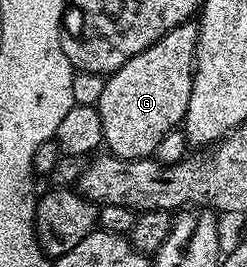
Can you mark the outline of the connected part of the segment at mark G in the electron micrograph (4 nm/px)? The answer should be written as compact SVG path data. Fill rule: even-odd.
M192 21L171 28L151 48L131 56L104 79L105 87L96 107L101 117L104 149L116 158L148 158L156 155L159 140L184 123L187 100L191 100L193 53L197 28Z

